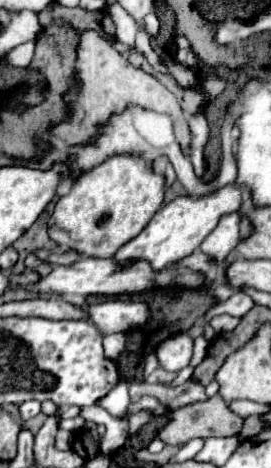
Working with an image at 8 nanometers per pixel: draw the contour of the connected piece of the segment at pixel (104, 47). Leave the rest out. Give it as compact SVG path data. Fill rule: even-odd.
M83 31L79 35L79 47L77 47L77 73L79 73L79 85L75 91L69 91L65 95L65 101L71 105L73 113L71 117L53 127L49 135L53 137L53 149L49 157L45 159L47 165L53 165L61 159L63 147L75 147L75 145L87 145L93 143L99 129L109 121L111 115L117 115L125 111L129 105L137 105L141 109L151 109L157 113L167 113L173 119L173 131L175 139L181 145L183 155L189 155L191 147L191 131L185 121L185 115L177 103L177 99L171 95L169 89L165 89L153 75L133 67L127 57L117 53L107 39L103 39L97 31Z

